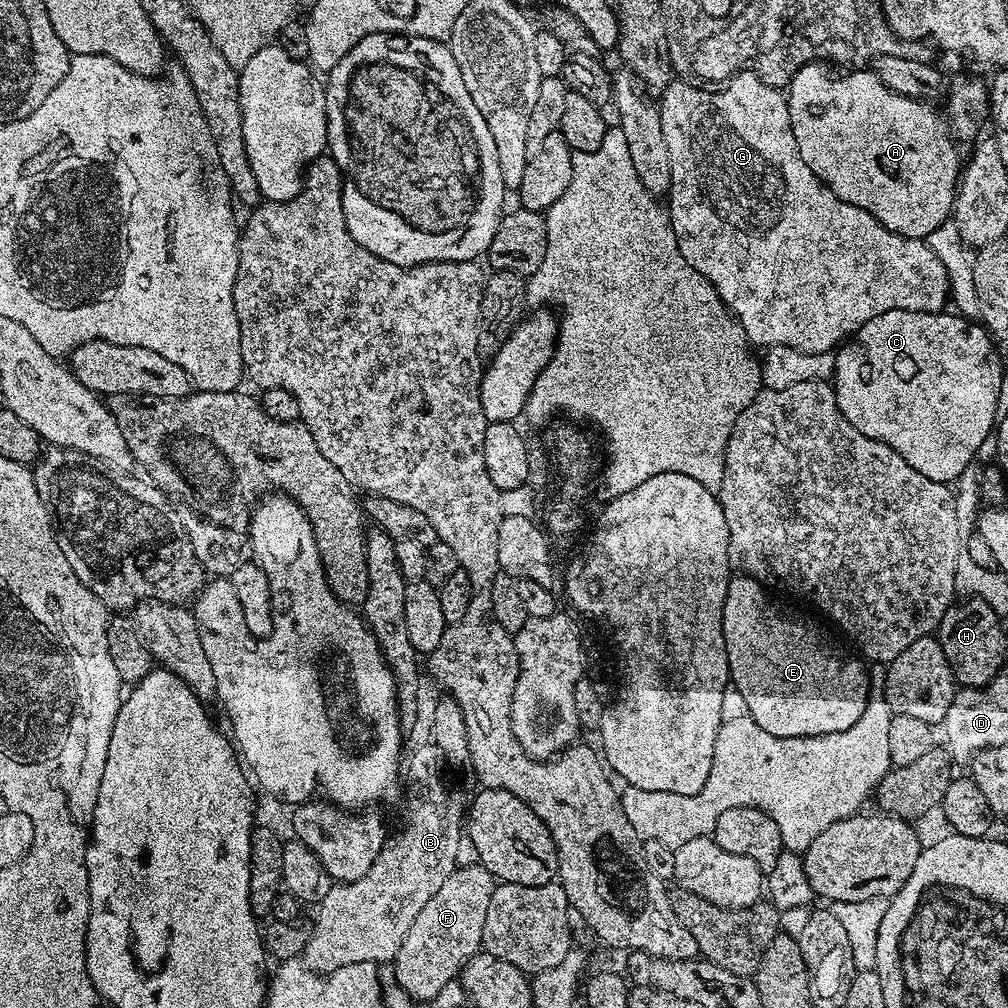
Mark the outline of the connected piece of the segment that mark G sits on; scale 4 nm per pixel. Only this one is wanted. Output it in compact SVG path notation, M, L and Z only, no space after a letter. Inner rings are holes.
M738 72L719 90L705 90L688 82L673 82L668 85L663 96L659 97L658 107L662 136L665 138L670 160L670 186L666 193L666 211L674 230L674 238L678 242L678 250L682 258L686 258L688 265L716 288L725 309L739 324L740 331L744 333L744 339L749 345L764 344L763 346L768 348L786 346L809 354L828 354L841 342L847 341L870 318L878 318L878 314L886 314L890 310L945 311L947 304L944 303L948 300L950 276L944 265L936 259L931 247L924 240L911 240L908 236L899 236L897 232L886 230L866 210L836 199L820 183L820 179L801 162L800 156L796 153L796 143L790 126L788 101L781 89L772 88L752 72Z

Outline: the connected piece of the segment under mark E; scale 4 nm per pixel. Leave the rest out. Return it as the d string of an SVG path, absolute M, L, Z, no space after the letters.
M733 575L728 582L726 598L722 606L722 614L718 621L718 632L722 637L722 651L724 657L728 660L730 684L733 689L736 687L736 692L740 695L741 702L744 703L743 711L761 731L774 738L782 738L783 740L806 738L807 736L822 736L824 734L838 734L842 730L850 730L850 726L854 726L854 722L858 722L858 718L862 716L862 710L868 705L868 697L870 695L870 689L867 686L868 682L864 678L863 670L860 669L861 661L859 659L856 659L857 661L839 660L806 625L799 624L796 620L787 620L786 617L779 616L768 605L768 600L764 595L766 595L765 589L756 580L752 580L749 576Z

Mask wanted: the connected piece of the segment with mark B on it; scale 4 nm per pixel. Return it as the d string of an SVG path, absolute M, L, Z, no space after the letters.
M425 746L420 748L412 757L408 760L408 797L404 800L404 821L400 824L400 829L396 833L387 837L384 848L378 854L378 858L374 858L374 862L366 874L362 878L358 878L354 882L349 884L342 884L339 882L333 883L329 887L328 892L321 898L316 912L316 925L311 925L308 941L304 947L302 953L302 964L309 970L315 970L320 974L327 974L338 970L342 966L347 964L357 964L358 962L366 962L367 964L375 964L377 966L383 966L384 963L395 961L398 954L398 946L402 946L402 938L406 938L406 930L410 930L410 926L414 922L414 918L418 918L418 910L421 904L430 902L430 898L434 898L434 894L438 894L439 888L442 887L442 882L446 882L446 878L451 872L456 871L458 867L458 861L456 861L456 851L460 848L460 840L462 844L462 812L456 809L456 804L452 801L452 796L448 793L448 788L444 785L444 780L440 777L440 768L442 769L442 760L438 755L435 748L431 746Z

